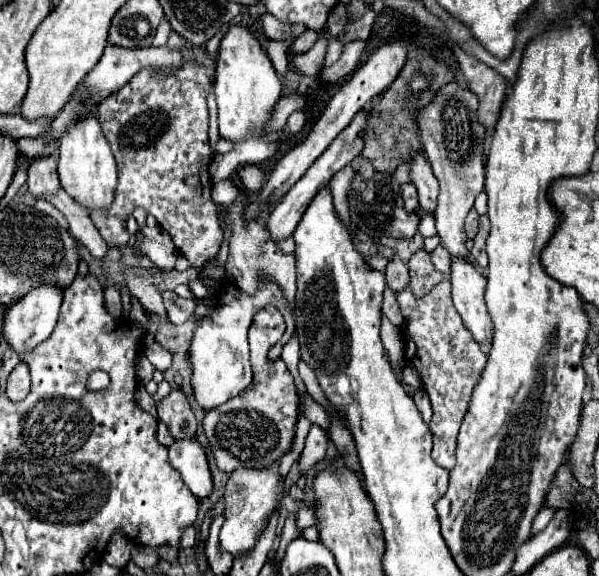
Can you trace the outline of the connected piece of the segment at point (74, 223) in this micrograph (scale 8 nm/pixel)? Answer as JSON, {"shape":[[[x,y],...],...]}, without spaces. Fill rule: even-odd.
{"shape":[[[59,190],[59,194],[55,194],[55,198],[49,200],[55,208],[59,208],[63,212],[63,216],[69,222],[69,232],[75,240],[79,240],[95,258],[103,258],[107,252],[107,244],[103,242],[99,230],[95,228],[95,224],[91,222],[89,214],[83,214],[83,210],[79,210],[79,206],[75,206],[75,202],[71,202],[71,198],[67,198],[67,194],[63,194],[63,190]]]}

